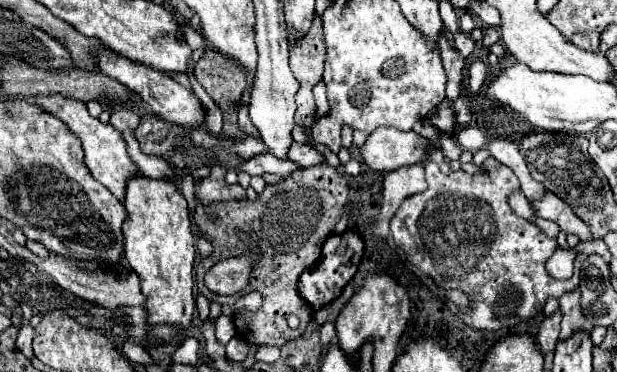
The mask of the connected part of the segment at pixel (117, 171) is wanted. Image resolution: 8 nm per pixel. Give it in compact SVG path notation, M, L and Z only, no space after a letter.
M49 95L49 97L29 97L27 99L31 105L37 105L41 107L43 111L59 117L75 137L81 139L83 143L83 151L85 151L85 165L87 169L91 171L91 175L101 183L105 185L121 203L123 203L123 197L125 197L125 189L127 189L127 183L131 177L139 177L141 171L139 167L131 161L129 153L127 153L127 143L123 139L123 135L111 127L111 125L105 125L101 123L99 119L93 119L89 113L87 113L87 107L85 103L81 101L73 101L73 99L65 99L61 95Z

